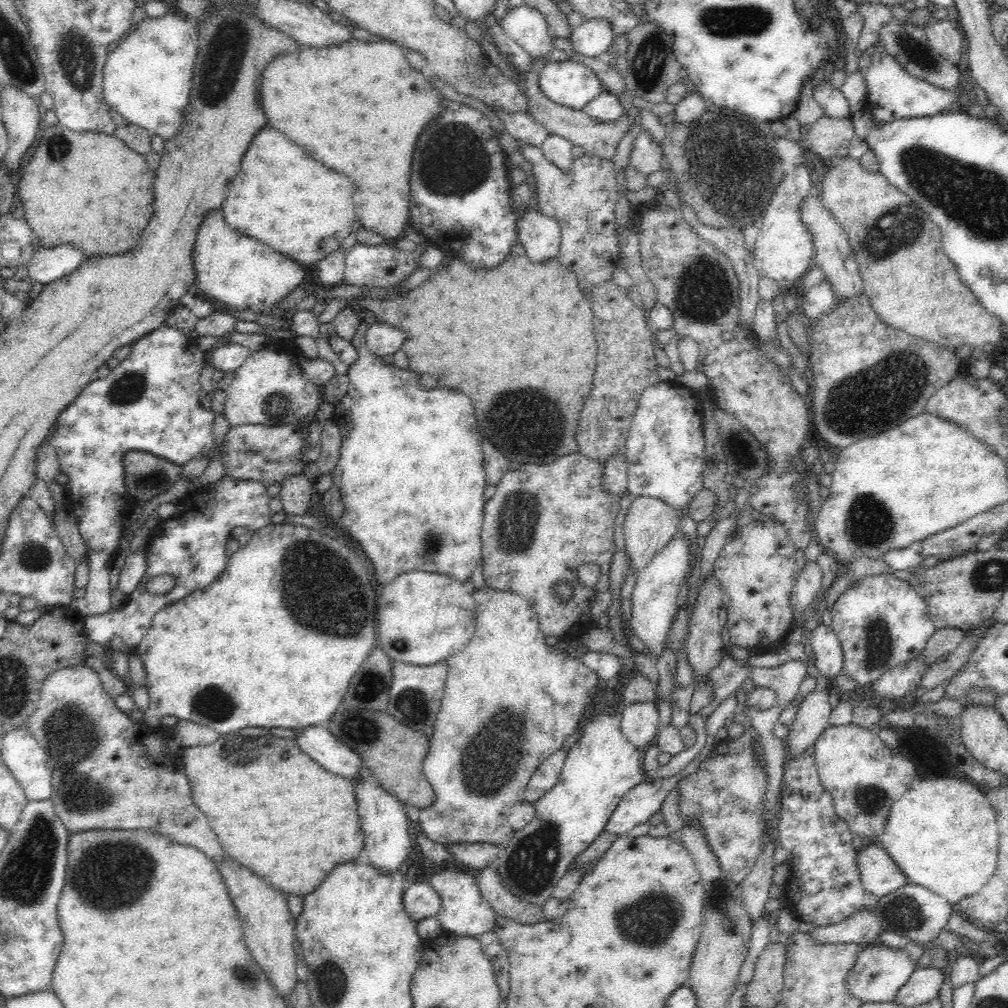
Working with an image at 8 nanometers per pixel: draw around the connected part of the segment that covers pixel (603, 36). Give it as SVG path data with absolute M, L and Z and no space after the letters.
M602 19L581 23L567 38L571 50L588 58L600 56L614 41L610 25Z

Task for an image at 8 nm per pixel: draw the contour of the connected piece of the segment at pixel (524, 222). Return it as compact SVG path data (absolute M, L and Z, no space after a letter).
M522 211L515 220L517 242L523 246L527 257L540 264L556 258L561 245L560 225L540 211Z

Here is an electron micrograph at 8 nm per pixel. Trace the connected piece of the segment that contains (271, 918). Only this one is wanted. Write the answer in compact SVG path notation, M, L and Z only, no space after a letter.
M234 860L216 862L223 879L230 890L230 896L238 916L242 918L244 940L253 956L255 965L262 969L269 983L282 997L292 996L298 979L296 976L296 954L294 953L295 918L286 904L284 892L264 884L260 878L252 876L246 868L238 866Z

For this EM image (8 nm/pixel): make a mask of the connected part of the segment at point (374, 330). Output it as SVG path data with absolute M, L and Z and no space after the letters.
M371 321L370 326L366 328L365 345L370 352L385 359L390 359L398 348L402 348L404 342L404 334L390 324Z

